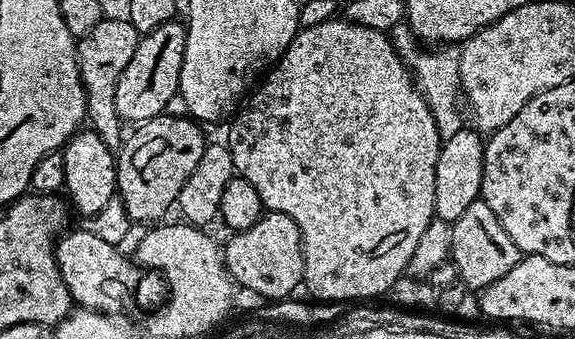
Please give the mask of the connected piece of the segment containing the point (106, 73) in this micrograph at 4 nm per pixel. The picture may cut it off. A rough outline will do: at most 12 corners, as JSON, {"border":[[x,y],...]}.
{"border":[[105,18],[79,37],[76,65],[91,131],[122,140],[114,90],[141,35]]}

